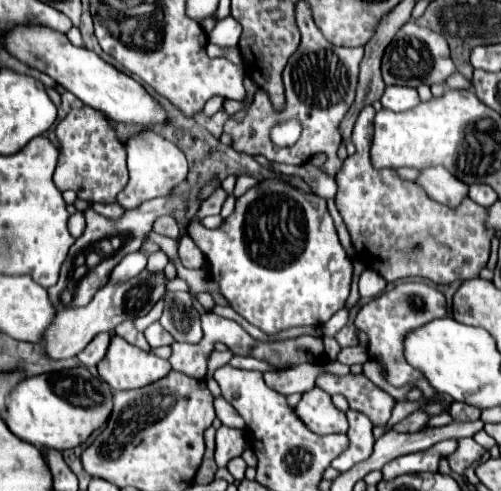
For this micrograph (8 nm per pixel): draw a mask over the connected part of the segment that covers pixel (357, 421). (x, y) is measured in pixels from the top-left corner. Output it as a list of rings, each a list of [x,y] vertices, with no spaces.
[[[348,410],[346,412],[348,422],[350,422],[350,430],[348,430],[348,438],[350,438],[350,446],[346,452],[342,452],[330,466],[336,468],[338,472],[346,472],[350,470],[354,464],[370,458],[372,454],[372,446],[374,446],[374,436],[372,436],[372,422],[370,418]]]

